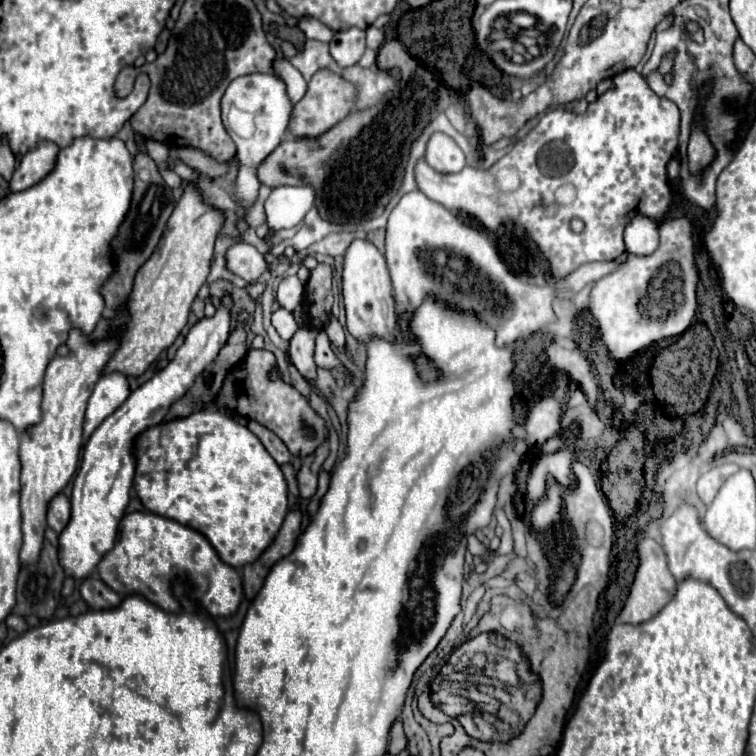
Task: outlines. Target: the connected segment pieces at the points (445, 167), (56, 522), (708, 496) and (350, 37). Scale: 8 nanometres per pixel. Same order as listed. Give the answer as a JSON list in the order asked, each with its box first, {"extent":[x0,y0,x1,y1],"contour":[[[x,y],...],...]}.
[{"extent":[426,134,466,174],"contour":[[[434,134],[428,140],[426,160],[432,168],[436,168],[436,172],[448,172],[448,174],[460,172],[466,166],[464,152],[446,134]]]},{"extent":[48,494,72,534],"contour":[[[58,494],[48,508],[48,526],[60,534],[70,522],[70,516],[72,516],[72,510],[70,510],[68,498],[64,494]]]},{"extent":[698,464,738,506],"contour":[[[722,464],[722,466],[716,466],[716,468],[712,468],[710,472],[706,472],[706,474],[698,480],[698,496],[700,496],[700,500],[702,500],[706,506],[710,506],[712,500],[714,500],[714,496],[716,496],[716,492],[718,492],[718,488],[722,486],[722,482],[724,482],[730,474],[734,474],[736,470],[738,470],[736,464]]]},{"extent":[330,28,366,68],"contour":[[[350,28],[344,32],[336,32],[330,42],[330,54],[340,68],[348,68],[358,64],[366,46],[364,46],[364,32],[358,28]]]}]

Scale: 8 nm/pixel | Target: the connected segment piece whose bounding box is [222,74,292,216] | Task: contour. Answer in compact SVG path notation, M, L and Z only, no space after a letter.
M248 74L230 82L222 98L222 120L224 128L236 144L238 176L234 182L236 204L244 208L244 216L258 200L260 180L256 180L256 164L262 164L280 144L286 134L292 114L292 104L286 94L286 84L272 74Z

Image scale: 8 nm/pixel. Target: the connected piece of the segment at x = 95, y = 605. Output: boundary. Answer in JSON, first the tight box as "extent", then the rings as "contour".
{"extent":[80,578,122,610],"contour":[[[86,578],[80,586],[80,594],[92,606],[92,610],[110,610],[122,602],[122,598],[100,578]]]}

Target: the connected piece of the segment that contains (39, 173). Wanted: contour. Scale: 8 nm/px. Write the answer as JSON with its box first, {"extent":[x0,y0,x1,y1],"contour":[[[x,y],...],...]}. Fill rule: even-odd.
{"extent":[8,142,60,192],"contour":[[[40,142],[34,150],[26,152],[24,158],[20,160],[20,166],[14,170],[14,174],[8,182],[10,192],[20,192],[20,190],[26,190],[26,188],[34,186],[36,182],[40,182],[54,168],[58,150],[60,148],[52,142]]]}

